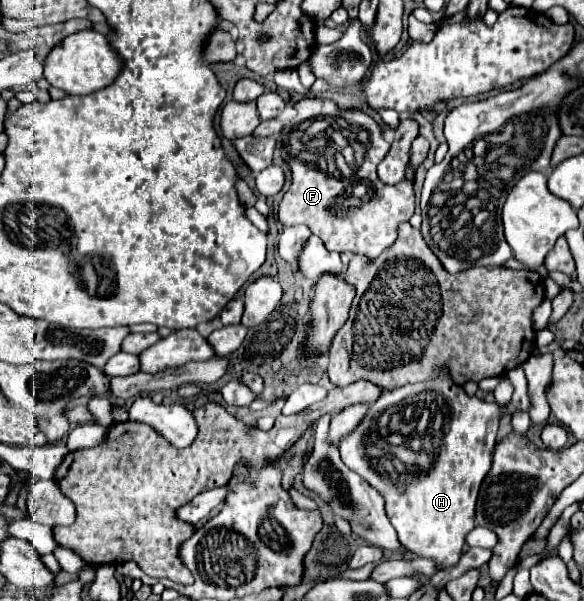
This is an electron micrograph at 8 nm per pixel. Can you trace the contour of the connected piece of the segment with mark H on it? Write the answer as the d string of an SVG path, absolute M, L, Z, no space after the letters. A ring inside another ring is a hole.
M515 367L507 373L514 392L507 406L500 408L496 402L487 402L465 395L463 387L457 387L447 377L439 377L429 383L409 385L409 405L419 405L419 397L425 397L425 405L431 405L431 411L437 411L443 417L443 443L435 465L427 475L421 475L417 481L411 481L407 487L395 487L391 481L383 479L371 465L365 443L379 417L385 415L383 401L371 405L365 419L357 425L353 433L341 439L341 459L343 463L361 475L371 487L375 487L385 497L385 511L391 525L399 533L399 541L415 555L431 559L437 565L437 571L457 565L463 555L463 545L467 533L475 527L475 503L483 477L491 469L491 453L497 437L497 423L502 415L512 415L515 411L531 409L531 399L527 390L527 379L522 367ZM413 399L413 403L411 403Z

